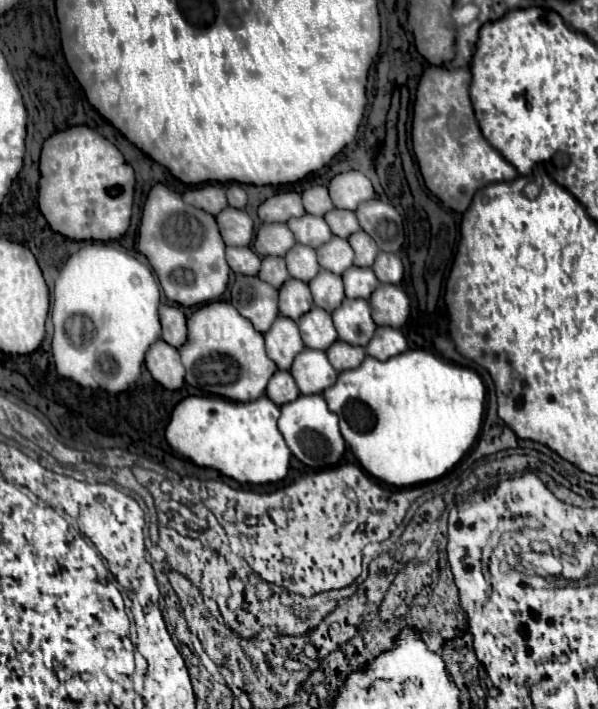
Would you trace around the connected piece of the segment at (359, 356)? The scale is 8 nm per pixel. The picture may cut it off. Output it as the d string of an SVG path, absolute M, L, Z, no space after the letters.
M337 341L335 345L331 345L331 349L327 349L327 357L331 365L335 367L335 371L341 373L341 371L357 367L367 357L367 353L363 347L353 347L343 341Z

